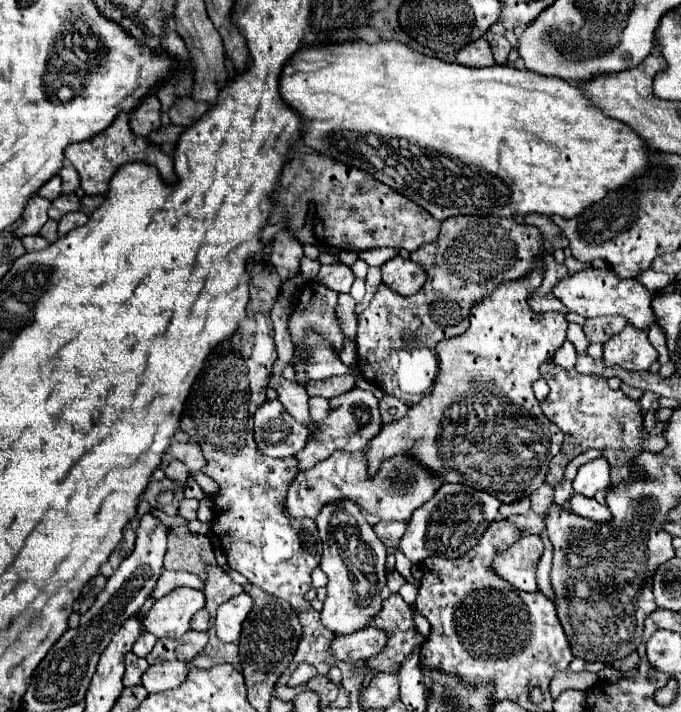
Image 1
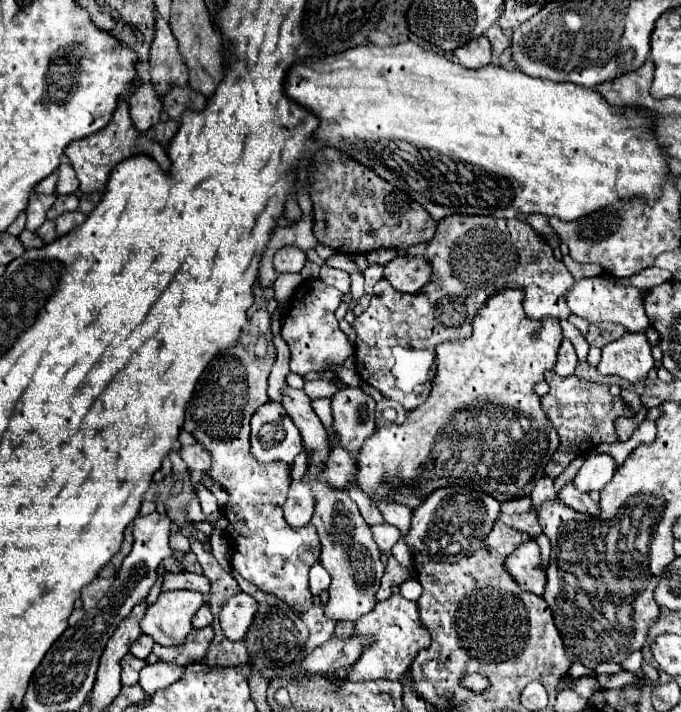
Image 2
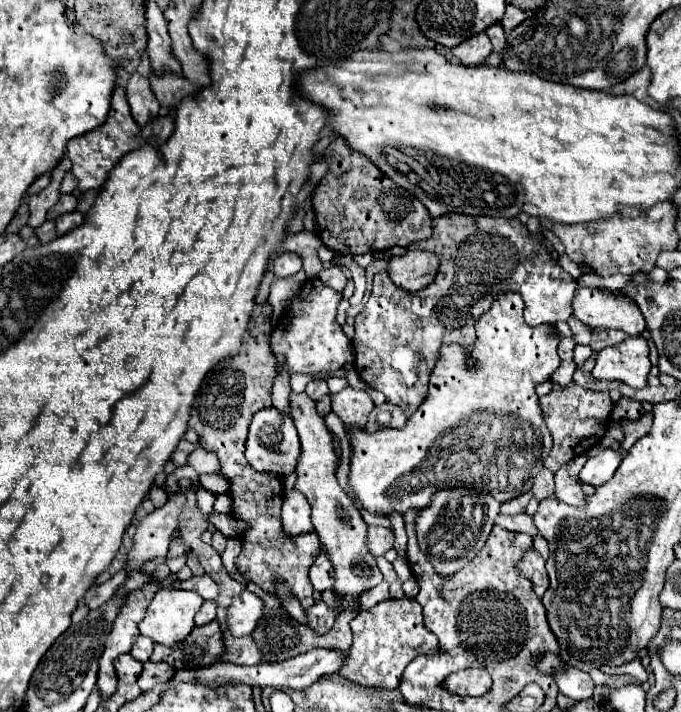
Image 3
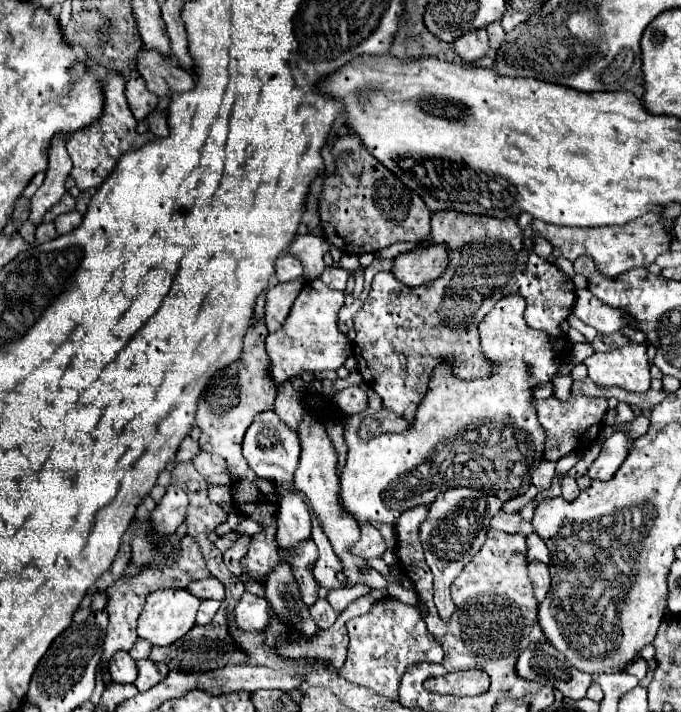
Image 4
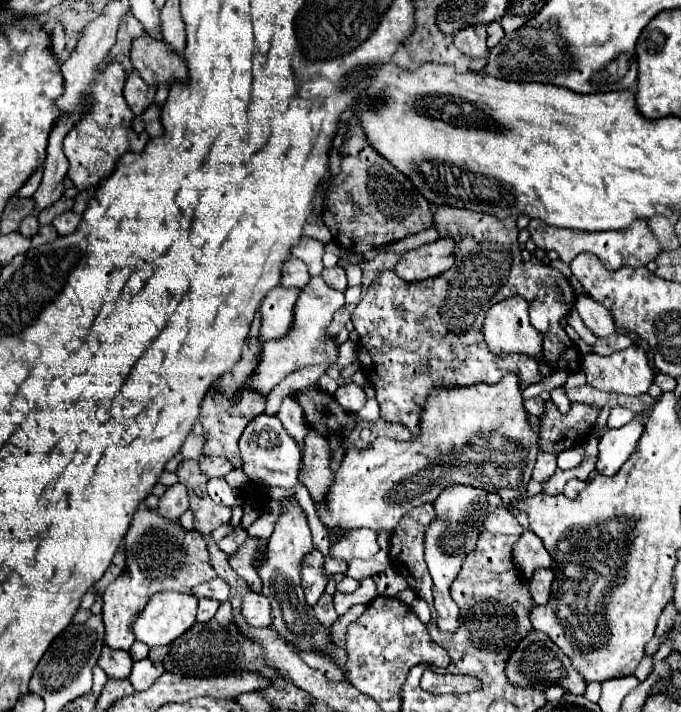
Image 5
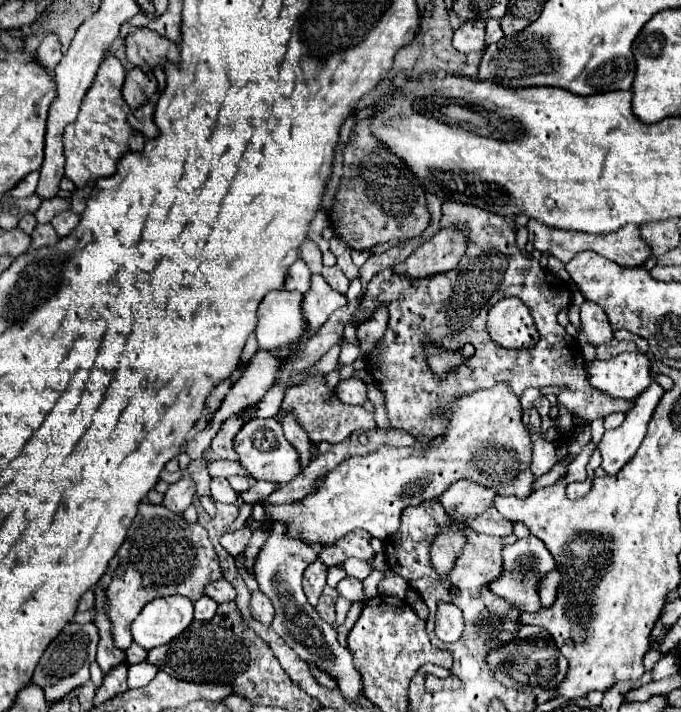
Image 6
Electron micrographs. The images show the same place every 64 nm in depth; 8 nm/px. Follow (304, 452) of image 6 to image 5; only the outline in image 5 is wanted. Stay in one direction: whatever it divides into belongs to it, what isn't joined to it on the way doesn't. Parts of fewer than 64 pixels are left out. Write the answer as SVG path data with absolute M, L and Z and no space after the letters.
M292 396L284 398L284 402L282 402L282 406L280 406L276 416L280 418L280 422L286 428L286 432L302 446L302 440L308 434L308 426L306 426L304 414L302 414L302 408L298 406L298 402Z

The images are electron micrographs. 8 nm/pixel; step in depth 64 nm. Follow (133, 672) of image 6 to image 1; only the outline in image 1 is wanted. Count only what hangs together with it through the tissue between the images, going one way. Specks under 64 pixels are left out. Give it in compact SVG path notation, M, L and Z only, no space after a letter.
M158 662L144 672L142 686L150 694L160 690L170 690L174 686L180 686L186 674L188 674L188 666L184 662Z

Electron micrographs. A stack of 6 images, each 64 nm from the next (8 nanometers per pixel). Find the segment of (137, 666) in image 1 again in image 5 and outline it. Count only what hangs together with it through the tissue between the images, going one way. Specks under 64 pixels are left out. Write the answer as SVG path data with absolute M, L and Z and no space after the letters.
M104 646L98 666L112 678L128 678L132 670L132 658L124 650L110 650L110 646Z

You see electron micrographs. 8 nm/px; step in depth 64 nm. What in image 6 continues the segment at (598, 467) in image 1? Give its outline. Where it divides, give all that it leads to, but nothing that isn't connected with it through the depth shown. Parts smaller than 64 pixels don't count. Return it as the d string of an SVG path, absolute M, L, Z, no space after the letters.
M652 382L636 400L630 412L626 412L626 420L620 428L604 432L598 448L602 452L602 468L608 474L620 472L636 454L638 446L642 444L648 422L664 394L664 388L658 382Z

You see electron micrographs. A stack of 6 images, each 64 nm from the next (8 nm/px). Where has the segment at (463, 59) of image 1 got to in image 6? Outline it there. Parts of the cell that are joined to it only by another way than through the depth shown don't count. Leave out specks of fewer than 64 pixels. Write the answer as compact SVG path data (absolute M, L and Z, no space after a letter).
M484 20L464 22L460 28L454 30L454 48L462 54L482 52L484 50Z

